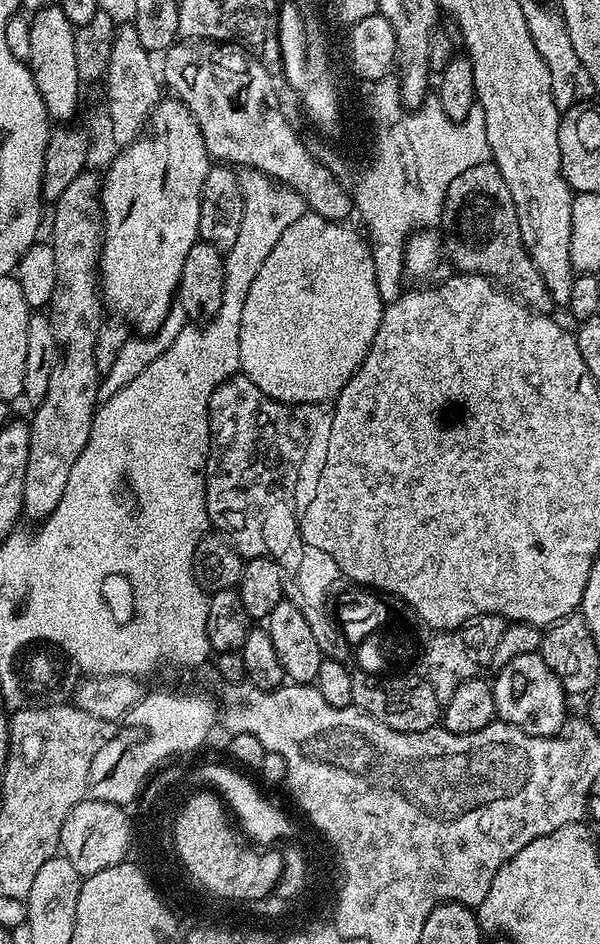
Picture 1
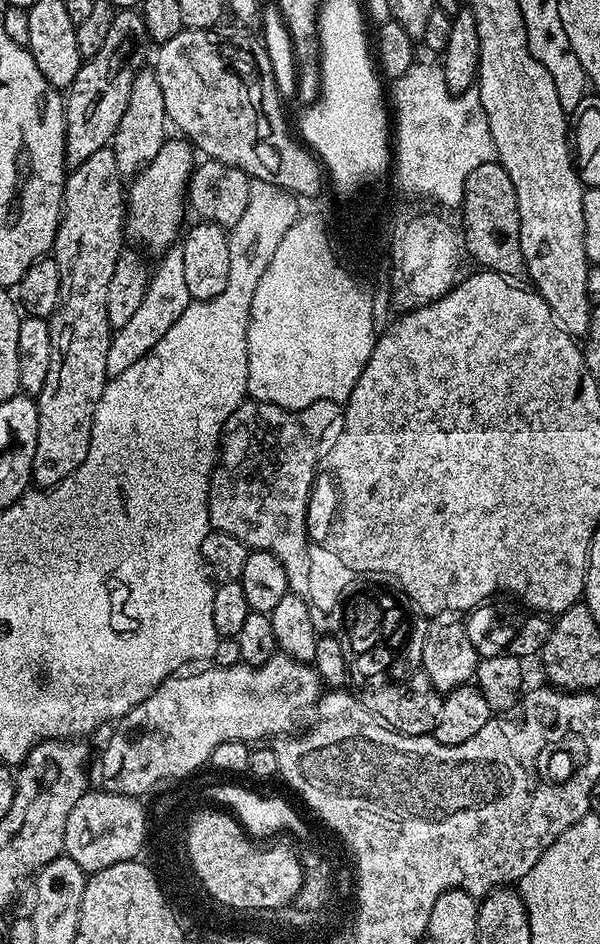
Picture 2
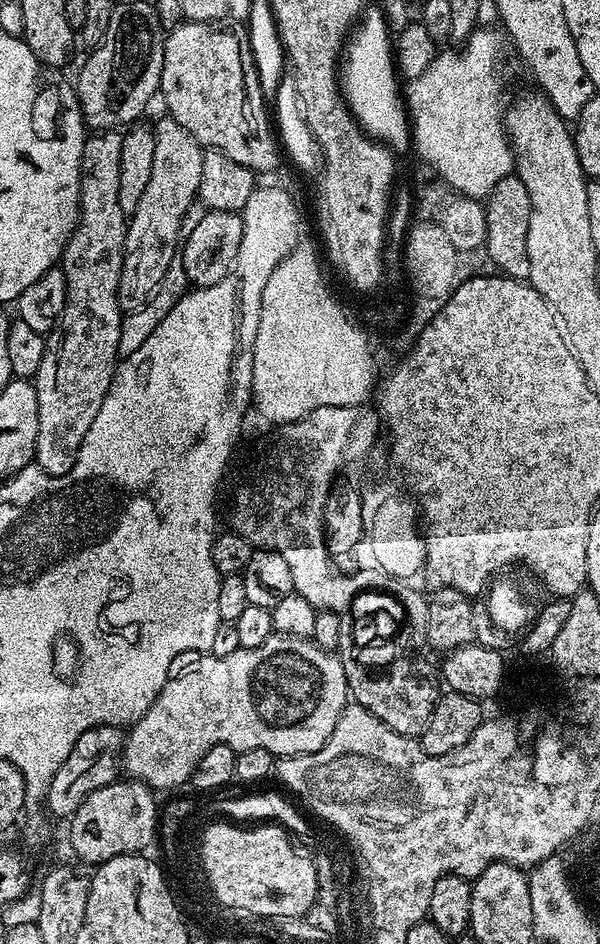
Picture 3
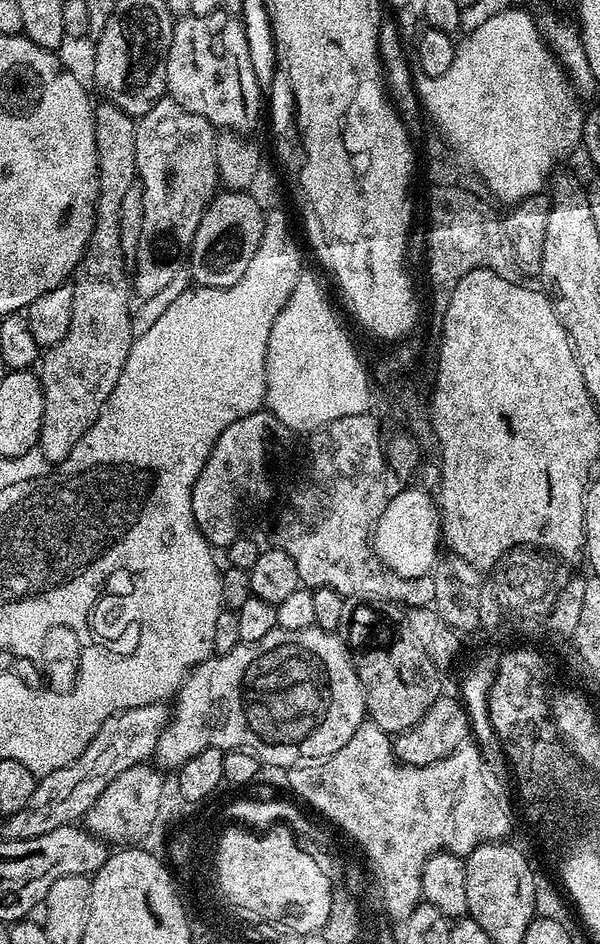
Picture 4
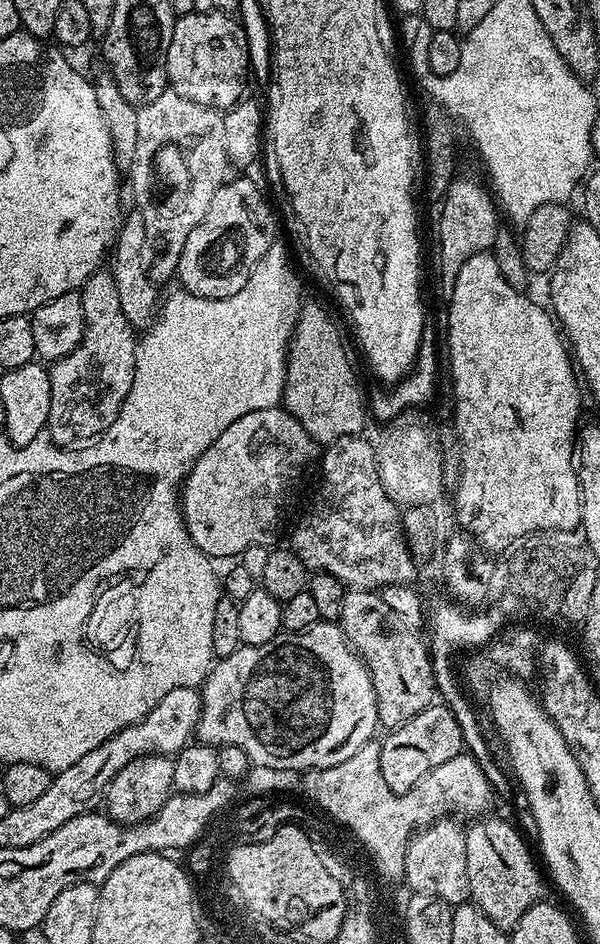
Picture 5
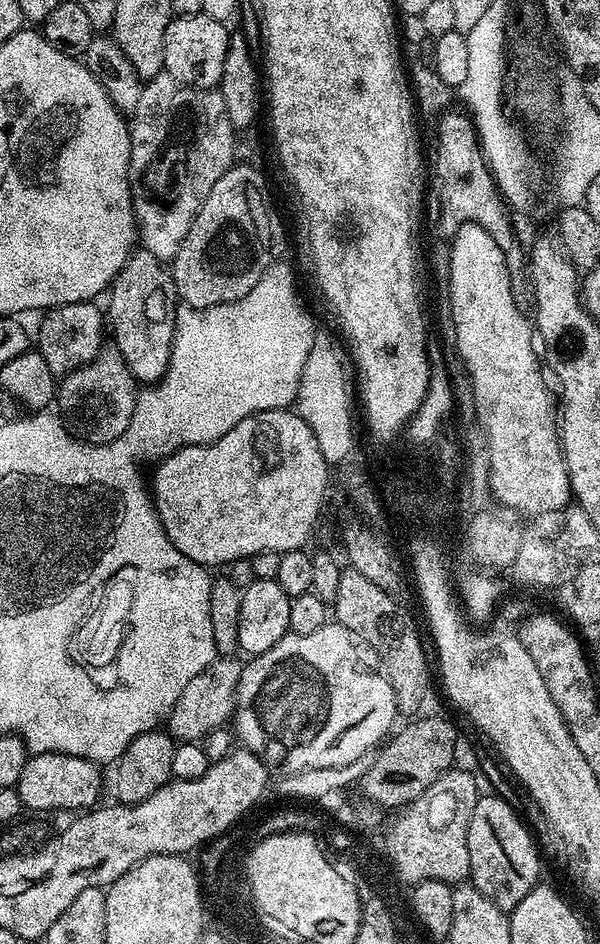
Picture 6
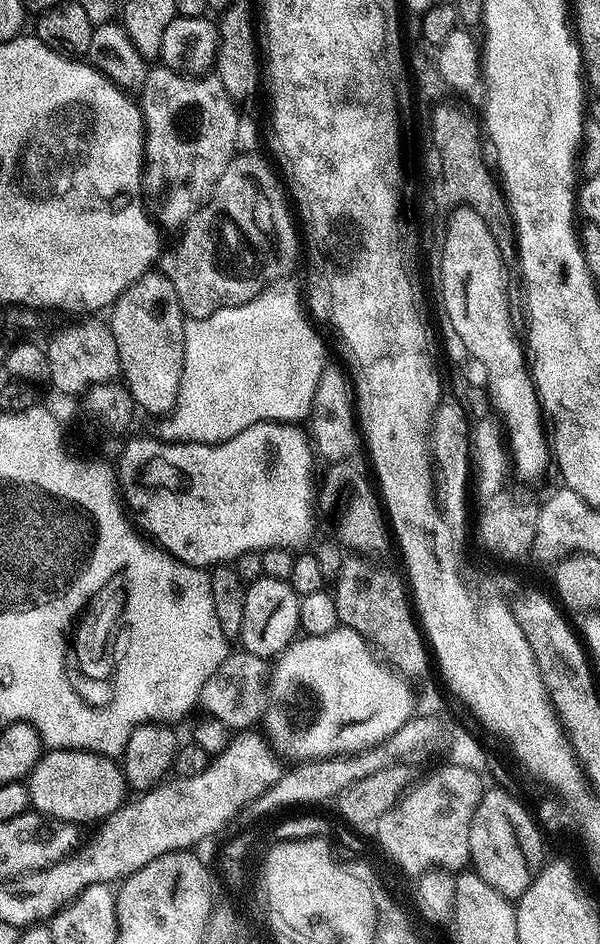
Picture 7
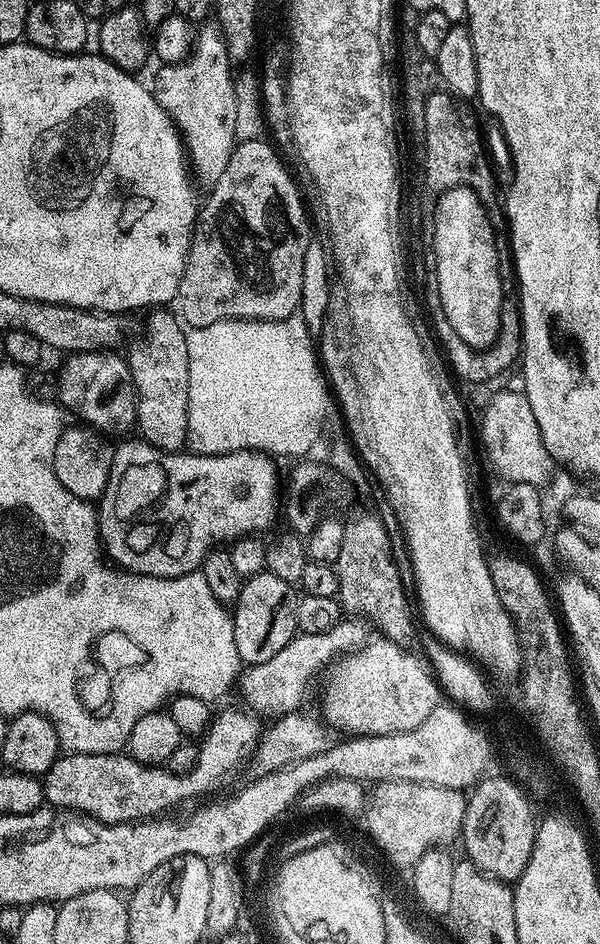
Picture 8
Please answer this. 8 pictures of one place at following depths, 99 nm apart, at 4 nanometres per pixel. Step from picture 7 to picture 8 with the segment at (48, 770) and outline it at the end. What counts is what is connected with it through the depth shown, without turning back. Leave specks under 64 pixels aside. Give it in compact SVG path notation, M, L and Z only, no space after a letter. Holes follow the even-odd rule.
M240 708L219 709L213 715L208 731L199 741L198 762L187 769L189 772L167 772L167 767L140 764L127 754L73 752L56 759L42 778L44 799L57 810L93 816L104 824L130 824L159 817L183 800L214 791L227 776L251 761L260 742L262 724L251 711Z

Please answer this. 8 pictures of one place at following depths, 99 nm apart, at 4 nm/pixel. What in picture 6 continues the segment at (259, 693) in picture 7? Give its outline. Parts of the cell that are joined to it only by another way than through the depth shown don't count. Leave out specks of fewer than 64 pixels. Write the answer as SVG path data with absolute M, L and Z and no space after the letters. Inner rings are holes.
M217 658L198 678L190 678L182 698L172 707L166 728L177 741L200 742L215 728L225 727L236 711L236 687L240 681L241 661L236 658Z

